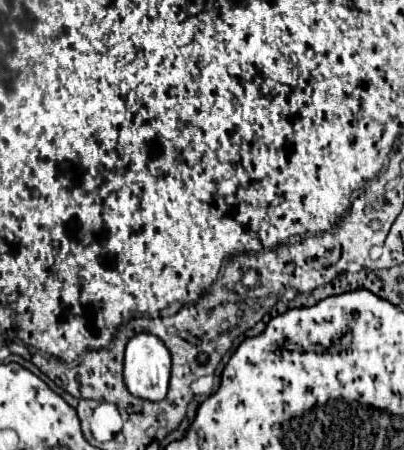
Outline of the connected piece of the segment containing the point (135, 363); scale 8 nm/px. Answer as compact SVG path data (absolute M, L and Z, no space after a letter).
M144 332L136 334L128 342L124 356L124 384L130 390L130 394L142 400L160 402L166 396L168 380L170 380L170 352L164 346L164 342L152 334Z

